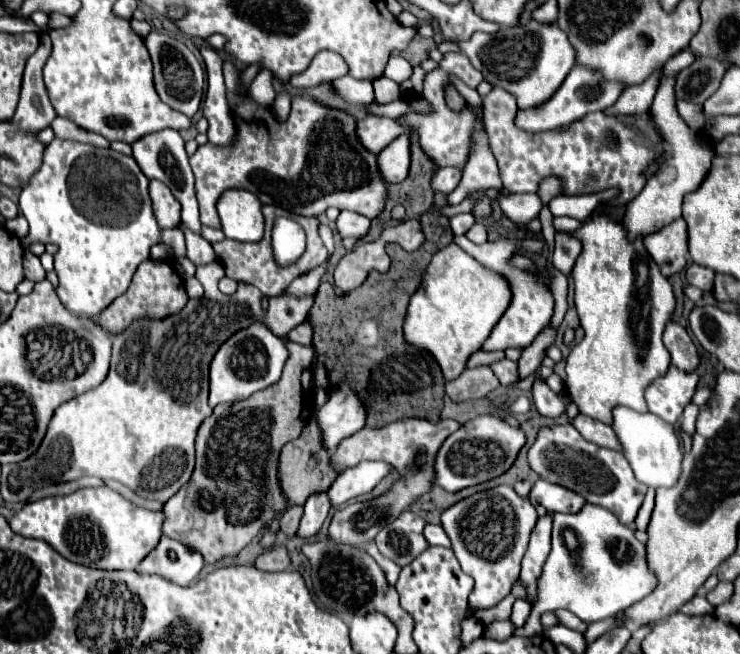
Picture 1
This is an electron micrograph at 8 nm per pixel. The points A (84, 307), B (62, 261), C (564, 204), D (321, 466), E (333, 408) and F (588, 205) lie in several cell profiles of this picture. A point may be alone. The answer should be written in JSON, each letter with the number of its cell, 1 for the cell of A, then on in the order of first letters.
{"A":1,"B":1,"C":2,"D":3,"E":4,"F":2}

